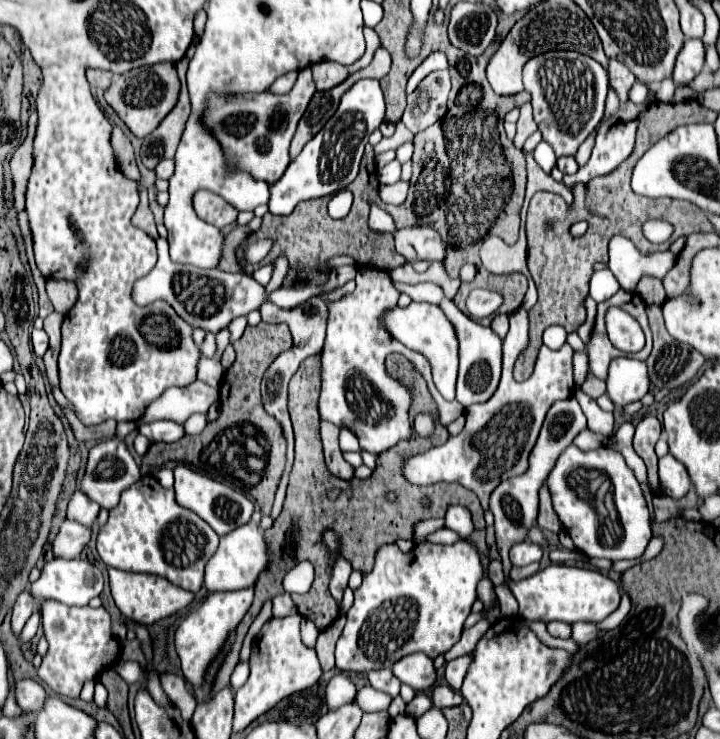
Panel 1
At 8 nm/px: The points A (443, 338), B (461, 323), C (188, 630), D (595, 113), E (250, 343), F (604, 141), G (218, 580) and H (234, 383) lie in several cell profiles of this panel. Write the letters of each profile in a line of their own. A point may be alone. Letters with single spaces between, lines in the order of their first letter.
A
B
C
D
E H
F
G

